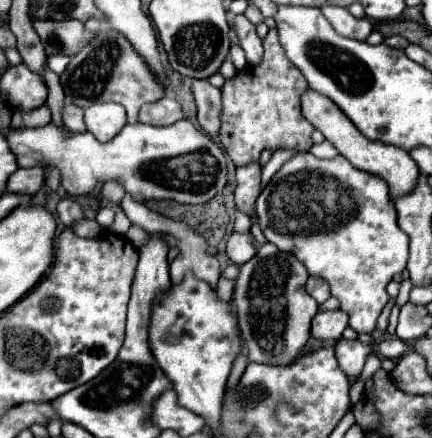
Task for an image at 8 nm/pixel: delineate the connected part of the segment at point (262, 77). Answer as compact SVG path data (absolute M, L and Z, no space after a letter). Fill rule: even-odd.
M270 30L264 38L264 60L260 66L238 72L236 78L226 80L222 88L222 128L220 142L236 166L258 162L262 150L276 152L278 148L310 150L314 126L300 112L300 94L308 88L302 72L288 62L284 48Z

